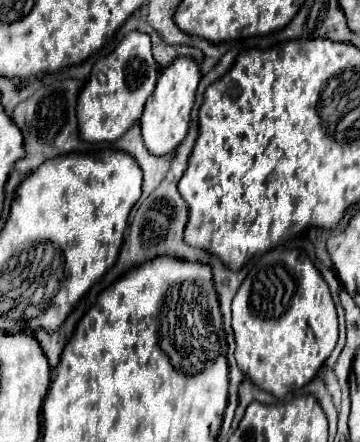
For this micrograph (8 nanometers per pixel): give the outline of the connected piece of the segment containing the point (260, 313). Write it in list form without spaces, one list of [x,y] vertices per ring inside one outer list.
[[[272,249],[268,253],[264,253],[250,269],[248,277],[244,279],[244,283],[240,285],[234,301],[232,301],[232,329],[234,329],[234,337],[236,337],[236,363],[238,363],[238,369],[248,375],[252,379],[252,383],[256,383],[260,389],[272,393],[274,397],[282,399],[286,397],[290,391],[294,389],[300,389],[304,387],[308,381],[314,379],[314,375],[318,373],[318,369],[324,365],[324,361],[330,357],[330,353],[334,351],[336,343],[338,343],[338,315],[336,315],[336,307],[334,307],[334,301],[332,301],[332,295],[330,295],[330,289],[324,281],[324,277],[318,273],[318,269],[312,265],[312,261],[308,259],[308,255],[302,251],[302,249]]]

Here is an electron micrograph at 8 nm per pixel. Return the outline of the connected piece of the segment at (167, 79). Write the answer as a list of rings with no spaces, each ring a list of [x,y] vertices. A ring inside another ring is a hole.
[[[178,57],[176,61],[172,61],[172,65],[168,65],[168,69],[160,73],[158,85],[154,93],[148,97],[144,113],[140,117],[142,139],[150,153],[156,153],[156,155],[172,153],[186,137],[188,125],[190,125],[190,111],[194,107],[196,87],[200,83],[200,77],[202,73],[198,69],[198,63],[192,57]]]

